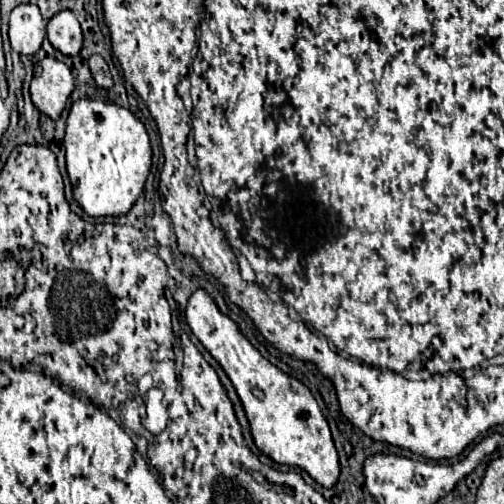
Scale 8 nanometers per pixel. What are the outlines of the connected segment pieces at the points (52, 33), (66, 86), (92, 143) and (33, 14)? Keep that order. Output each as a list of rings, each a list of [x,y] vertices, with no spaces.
[[[61,11],[53,15],[47,23],[47,37],[55,49],[59,49],[65,55],[77,55],[83,43],[81,27],[73,13]]]
[[[45,57],[35,65],[35,75],[31,81],[31,99],[41,113],[49,115],[51,119],[57,119],[65,109],[65,101],[73,89],[75,81],[71,69],[65,63],[53,57]]]
[[[79,99],[73,103],[69,111],[63,143],[67,149],[67,173],[73,185],[73,197],[83,207],[83,211],[89,217],[125,215],[139,197],[139,193],[143,191],[145,179],[151,169],[149,135],[139,117],[117,103],[107,103],[99,99]]]
[[[19,5],[9,15],[9,39],[13,51],[33,55],[41,49],[45,37],[45,21],[37,5]]]

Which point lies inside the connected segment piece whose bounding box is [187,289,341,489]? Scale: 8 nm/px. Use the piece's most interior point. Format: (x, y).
(287, 425)

